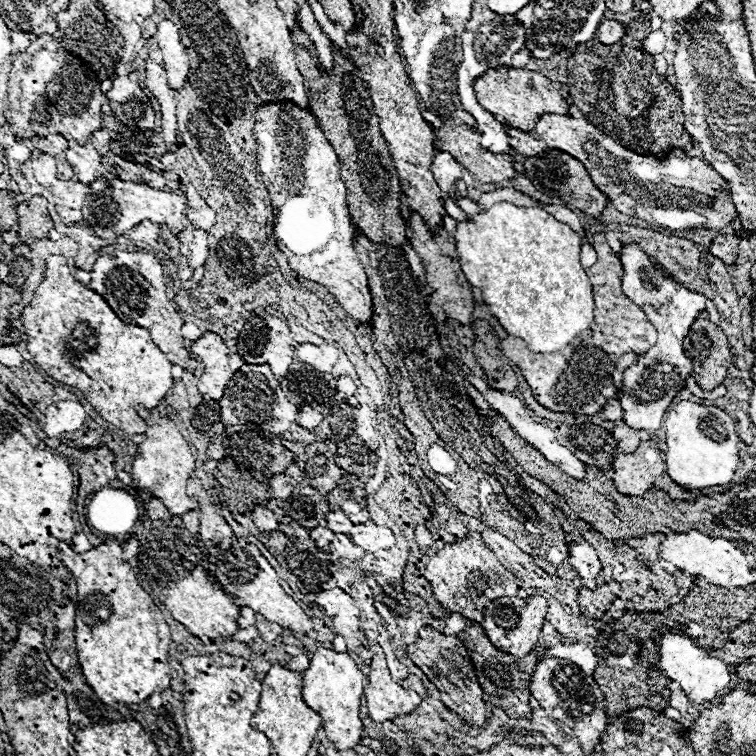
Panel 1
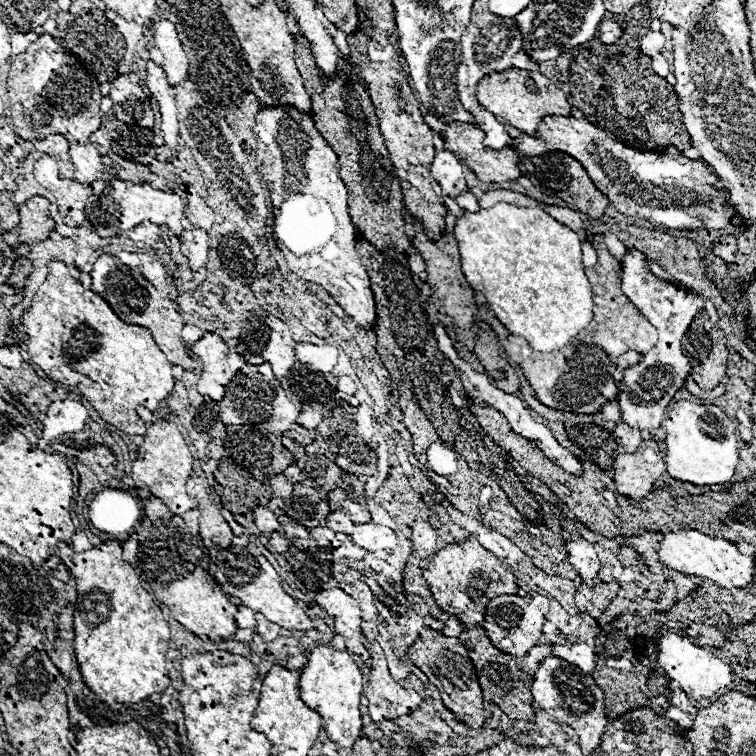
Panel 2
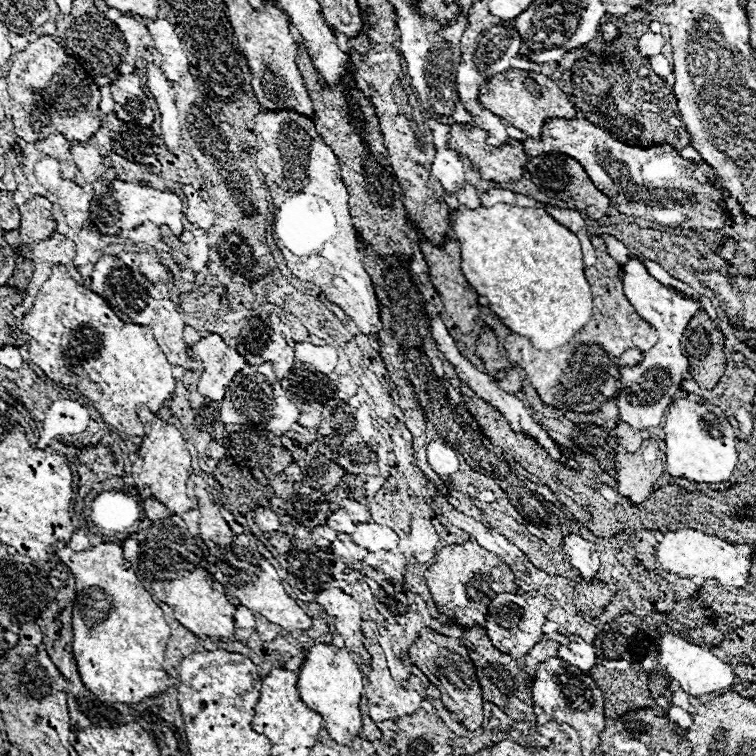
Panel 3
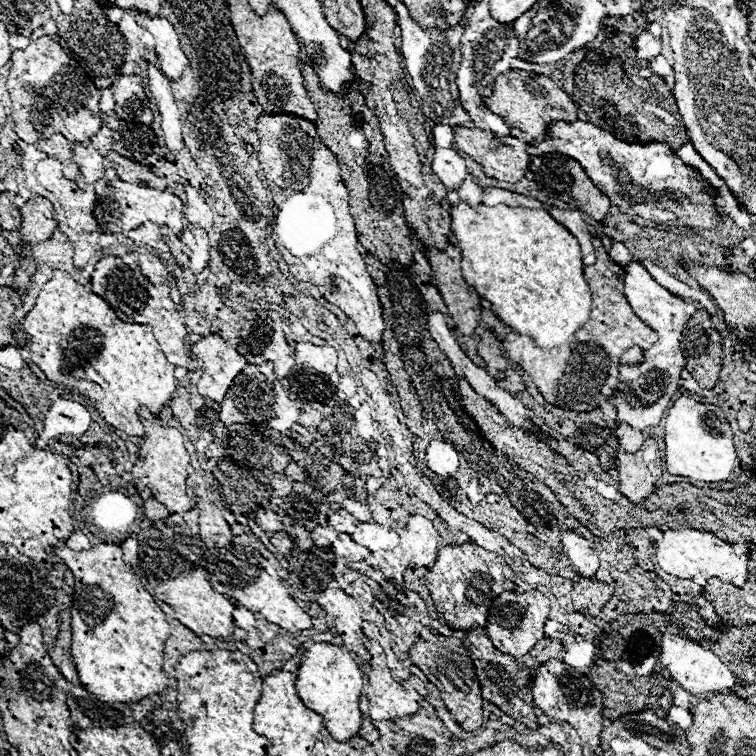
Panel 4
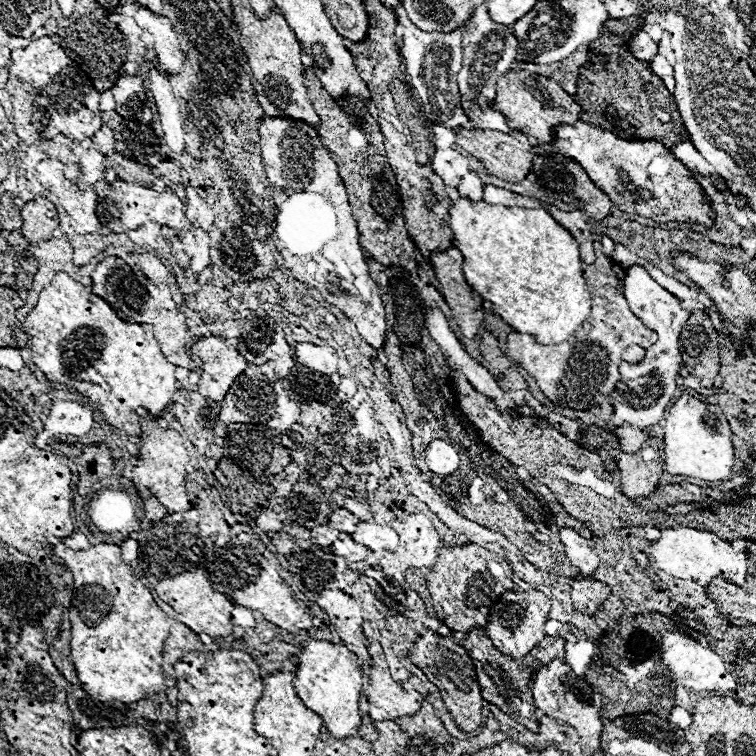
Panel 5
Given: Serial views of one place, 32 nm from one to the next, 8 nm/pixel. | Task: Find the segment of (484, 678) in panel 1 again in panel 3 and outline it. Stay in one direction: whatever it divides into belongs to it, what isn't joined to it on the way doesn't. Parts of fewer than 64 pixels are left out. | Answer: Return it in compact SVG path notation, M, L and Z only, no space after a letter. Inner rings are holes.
M474 626L472 630L476 630L476 654L472 654L472 650L468 650L468 654L470 654L472 662L474 662L478 682L482 686L484 700L496 704L512 720L536 724L530 686L532 686L536 666L540 664L540 644L536 644L518 664L518 662L514 662L514 658L508 658L508 654L500 654L500 650L496 650L492 646L492 642L490 642L490 638L488 638L488 634L486 634L486 630L482 626Z

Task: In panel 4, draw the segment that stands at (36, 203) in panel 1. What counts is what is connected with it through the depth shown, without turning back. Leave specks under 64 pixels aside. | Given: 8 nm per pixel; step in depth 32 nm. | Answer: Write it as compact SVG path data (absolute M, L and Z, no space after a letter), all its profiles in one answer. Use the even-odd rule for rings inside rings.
M36 196L34 200L28 200L22 208L22 240L26 242L42 242L48 240L52 236L52 204L42 198Z

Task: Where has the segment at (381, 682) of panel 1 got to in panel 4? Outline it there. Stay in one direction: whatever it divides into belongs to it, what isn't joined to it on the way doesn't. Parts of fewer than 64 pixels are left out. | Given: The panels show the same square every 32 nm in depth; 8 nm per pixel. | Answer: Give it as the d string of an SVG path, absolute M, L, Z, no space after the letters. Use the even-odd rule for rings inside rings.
M368 640L366 648L372 656L366 698L370 702L370 718L372 720L396 720L402 716L410 716L418 712L420 704L410 702L410 694L402 688L402 684L394 682L390 670L386 666L386 656L376 640Z

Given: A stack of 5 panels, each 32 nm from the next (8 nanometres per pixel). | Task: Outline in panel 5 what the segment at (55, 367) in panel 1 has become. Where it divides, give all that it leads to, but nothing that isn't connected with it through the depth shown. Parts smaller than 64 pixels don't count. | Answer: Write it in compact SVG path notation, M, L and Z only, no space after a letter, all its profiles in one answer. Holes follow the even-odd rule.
M58 272L42 290L38 304L22 324L26 334L32 336L32 362L46 374L46 378L50 382L72 386L82 396L90 398L94 408L102 412L104 420L126 434L136 436L142 432L138 422L140 418L136 414L138 408L146 408L154 418L160 418L164 408L172 404L172 398L178 390L178 380L174 378L176 366L164 358L158 340L152 334L152 326L120 320L106 300L92 294L88 286L74 282L66 272Z

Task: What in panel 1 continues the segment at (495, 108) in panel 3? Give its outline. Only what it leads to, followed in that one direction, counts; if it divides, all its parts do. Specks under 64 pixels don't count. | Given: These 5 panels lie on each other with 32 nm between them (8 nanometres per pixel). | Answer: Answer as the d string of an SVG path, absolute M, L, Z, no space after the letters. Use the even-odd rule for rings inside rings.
M498 68L488 70L474 84L474 92L478 102L492 112L494 116L502 116L510 126L520 128L524 132L532 132L540 114L568 114L568 102L562 98L562 92L542 74L522 68Z

